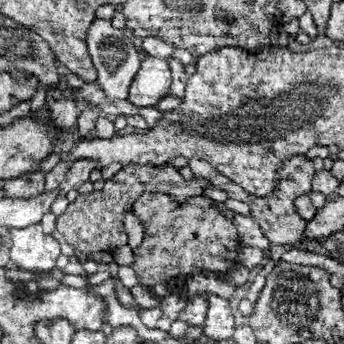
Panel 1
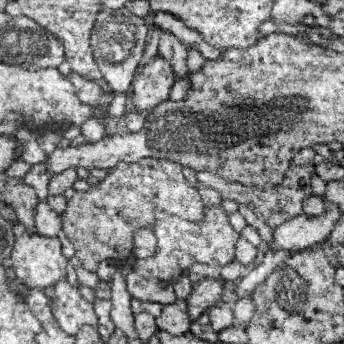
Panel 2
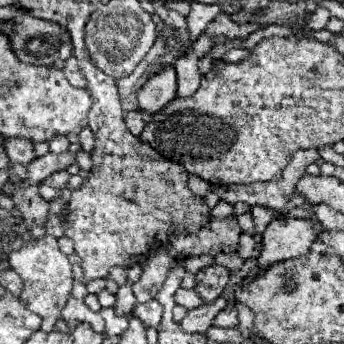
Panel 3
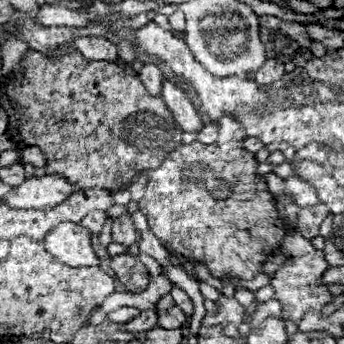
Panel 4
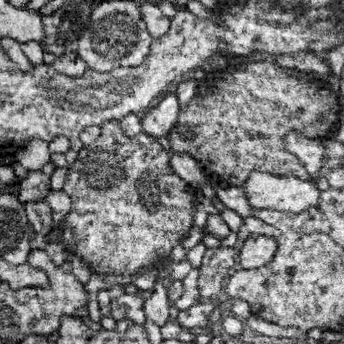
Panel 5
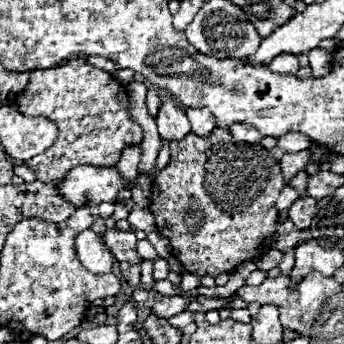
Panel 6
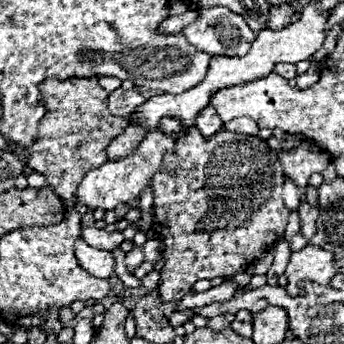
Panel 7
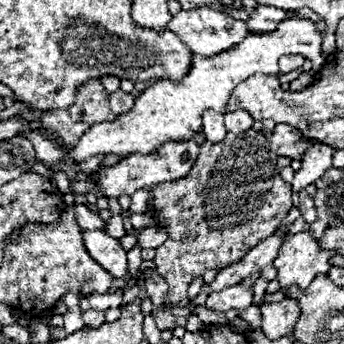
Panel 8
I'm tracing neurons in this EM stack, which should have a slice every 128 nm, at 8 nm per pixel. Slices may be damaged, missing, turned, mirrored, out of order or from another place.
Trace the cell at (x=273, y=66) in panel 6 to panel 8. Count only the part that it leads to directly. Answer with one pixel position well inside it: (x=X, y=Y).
(x=292, y=62)

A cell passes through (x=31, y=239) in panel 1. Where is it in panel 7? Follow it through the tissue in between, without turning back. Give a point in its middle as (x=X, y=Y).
(x=342, y=331)

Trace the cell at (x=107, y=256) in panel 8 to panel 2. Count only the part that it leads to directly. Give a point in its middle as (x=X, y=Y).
(x=303, y=232)

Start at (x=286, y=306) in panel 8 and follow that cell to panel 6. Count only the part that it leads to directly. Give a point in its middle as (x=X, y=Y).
(x=267, y=331)

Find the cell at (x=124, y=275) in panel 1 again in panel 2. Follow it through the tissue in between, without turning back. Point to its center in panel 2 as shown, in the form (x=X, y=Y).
(x=145, y=289)

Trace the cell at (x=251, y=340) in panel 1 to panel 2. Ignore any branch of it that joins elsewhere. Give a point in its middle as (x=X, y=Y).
(x=234, y=335)

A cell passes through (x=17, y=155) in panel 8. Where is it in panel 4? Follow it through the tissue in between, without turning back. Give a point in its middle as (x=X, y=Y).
(x=11, y=175)

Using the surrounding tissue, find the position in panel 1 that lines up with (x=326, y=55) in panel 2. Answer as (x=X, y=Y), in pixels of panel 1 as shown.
(x=325, y=55)

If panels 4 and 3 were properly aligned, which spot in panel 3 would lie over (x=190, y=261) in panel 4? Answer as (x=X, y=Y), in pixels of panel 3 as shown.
(x=147, y=266)

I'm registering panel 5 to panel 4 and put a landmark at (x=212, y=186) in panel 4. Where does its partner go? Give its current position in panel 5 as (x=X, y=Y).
(x=119, y=184)

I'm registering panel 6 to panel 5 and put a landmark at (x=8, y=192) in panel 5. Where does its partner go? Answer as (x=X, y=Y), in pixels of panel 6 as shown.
(x=338, y=190)

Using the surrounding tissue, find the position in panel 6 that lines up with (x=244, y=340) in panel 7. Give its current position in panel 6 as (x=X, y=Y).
(x=246, y=332)

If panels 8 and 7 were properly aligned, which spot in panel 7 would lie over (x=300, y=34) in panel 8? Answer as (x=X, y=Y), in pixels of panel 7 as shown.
(x=295, y=36)

